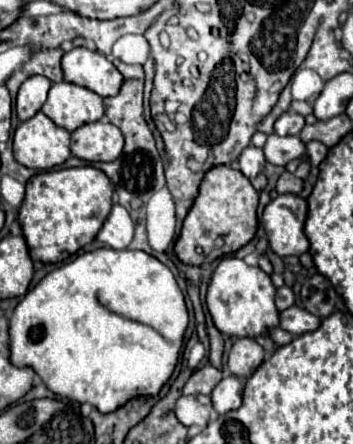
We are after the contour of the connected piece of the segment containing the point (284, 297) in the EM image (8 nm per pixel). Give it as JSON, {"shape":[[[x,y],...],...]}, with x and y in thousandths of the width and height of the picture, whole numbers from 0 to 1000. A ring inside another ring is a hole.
{"shape":[[[813,642],[790,646],[790,651],[785,651],[785,664],[779,664],[779,682],[785,682],[785,696],[790,696],[790,700],[836,687],[836,660],[830,660],[830,651],[813,646]]]}

